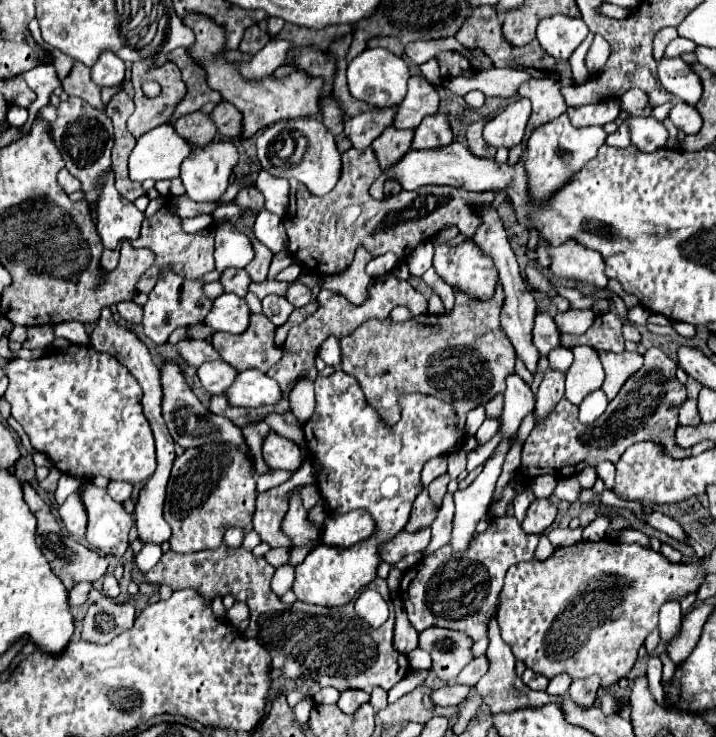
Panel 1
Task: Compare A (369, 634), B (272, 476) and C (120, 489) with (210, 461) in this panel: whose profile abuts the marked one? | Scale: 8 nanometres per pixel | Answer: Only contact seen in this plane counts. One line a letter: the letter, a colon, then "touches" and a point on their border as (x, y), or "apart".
A: touches (197, 551)
B: touches (255, 483)
C: apart

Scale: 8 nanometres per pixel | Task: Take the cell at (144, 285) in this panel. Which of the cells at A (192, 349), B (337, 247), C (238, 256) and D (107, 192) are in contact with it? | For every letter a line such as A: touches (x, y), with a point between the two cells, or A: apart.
A: apart
B: apart
C: touches (214, 247)
D: touches (140, 229)

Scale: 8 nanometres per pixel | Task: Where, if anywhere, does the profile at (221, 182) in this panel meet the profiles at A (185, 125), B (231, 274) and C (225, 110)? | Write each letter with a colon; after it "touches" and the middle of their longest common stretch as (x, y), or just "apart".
A: touches (206, 145)
B: apart
C: touches (226, 138)

